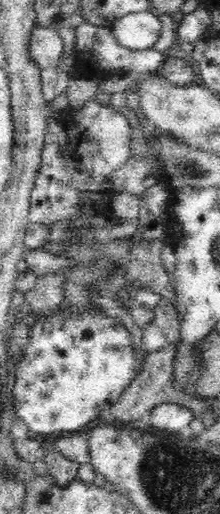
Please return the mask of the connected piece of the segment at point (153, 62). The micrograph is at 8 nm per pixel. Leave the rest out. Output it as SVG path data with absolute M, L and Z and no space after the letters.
M86 21L81 22L81 27L76 28L76 61L75 77L81 73L88 75L100 75L101 79L117 73L141 73L154 72L159 65L164 65L167 61L166 55L162 51L149 48L146 50L132 50L118 42L110 28L103 26L89 25Z

